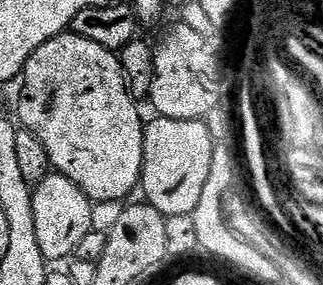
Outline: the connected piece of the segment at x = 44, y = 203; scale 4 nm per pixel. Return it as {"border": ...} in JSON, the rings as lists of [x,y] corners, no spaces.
{"border":[[[50,172],[35,186],[33,191],[33,210],[35,211],[35,236],[39,239],[39,251],[43,251],[46,262],[61,263],[64,257],[72,258],[79,243],[93,232],[91,211],[94,202],[71,179],[61,173]]]}

